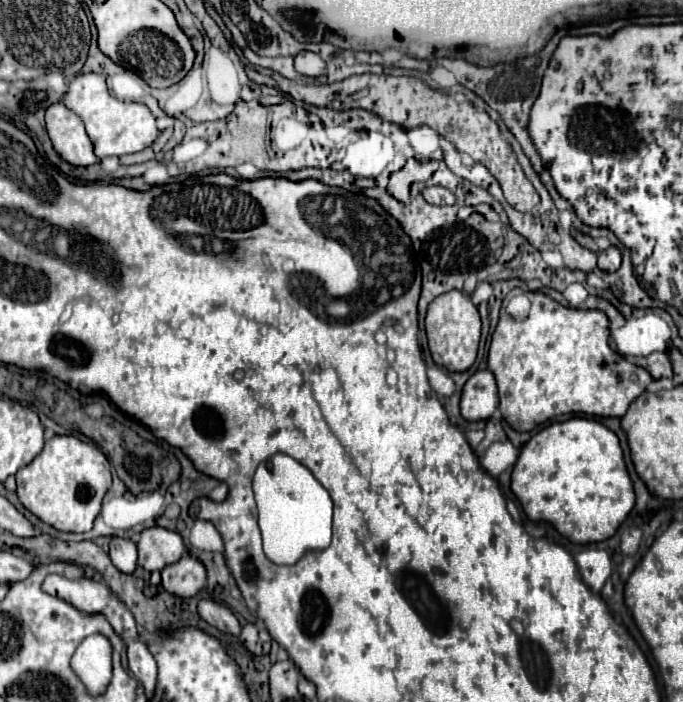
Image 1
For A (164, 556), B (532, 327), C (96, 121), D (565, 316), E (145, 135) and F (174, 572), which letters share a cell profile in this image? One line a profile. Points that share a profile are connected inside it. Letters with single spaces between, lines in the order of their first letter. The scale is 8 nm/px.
A
B D
C E
F

